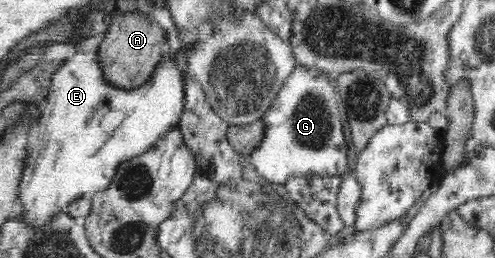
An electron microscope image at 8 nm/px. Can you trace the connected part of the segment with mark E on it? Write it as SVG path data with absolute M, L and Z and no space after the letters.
M87 36L75 42L73 56L55 64L51 86L35 127L30 155L20 182L20 199L30 222L47 222L55 212L65 210L67 202L71 202L73 198L105 190L115 174L115 168L161 142L165 134L177 128L183 111L183 63L177 67L175 62L166 62L164 65L161 62L145 86L132 90L123 89L107 81L100 44L98 48L85 52L81 44L83 40L87 40Z

